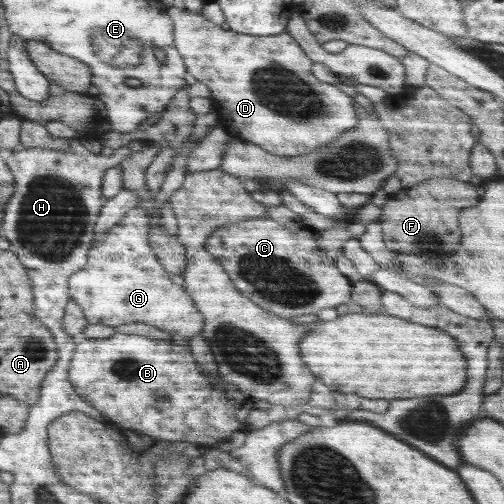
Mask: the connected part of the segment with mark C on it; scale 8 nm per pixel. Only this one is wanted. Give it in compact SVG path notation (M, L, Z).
M264 217L227 224L217 228L216 232L211 232L203 247L222 265L236 290L276 317L292 319L296 316L318 315L324 308L332 308L350 301L353 282L337 270L334 261L317 245L316 230L308 227L306 232L306 226L302 230L294 226L290 232L288 228L276 226L276 223Z

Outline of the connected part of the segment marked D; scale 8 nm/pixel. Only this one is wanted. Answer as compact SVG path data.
M176 7L167 9L168 16L171 16L174 25L175 39L174 44L180 53L183 64L186 65L187 72L196 80L202 81L212 92L212 99L215 103L217 111L218 124L222 125L233 138L254 143L276 156L300 156L315 151L320 145L325 145L331 140L338 138L340 135L352 130L358 122L355 108L352 104L352 97L346 96L336 85L332 83L322 82L316 79L311 73L312 61L308 59L307 54L300 48L300 45L290 36L288 31L282 31L278 34L258 36L250 34L242 34L234 30L230 30L225 26L212 23L199 13L180 10Z

